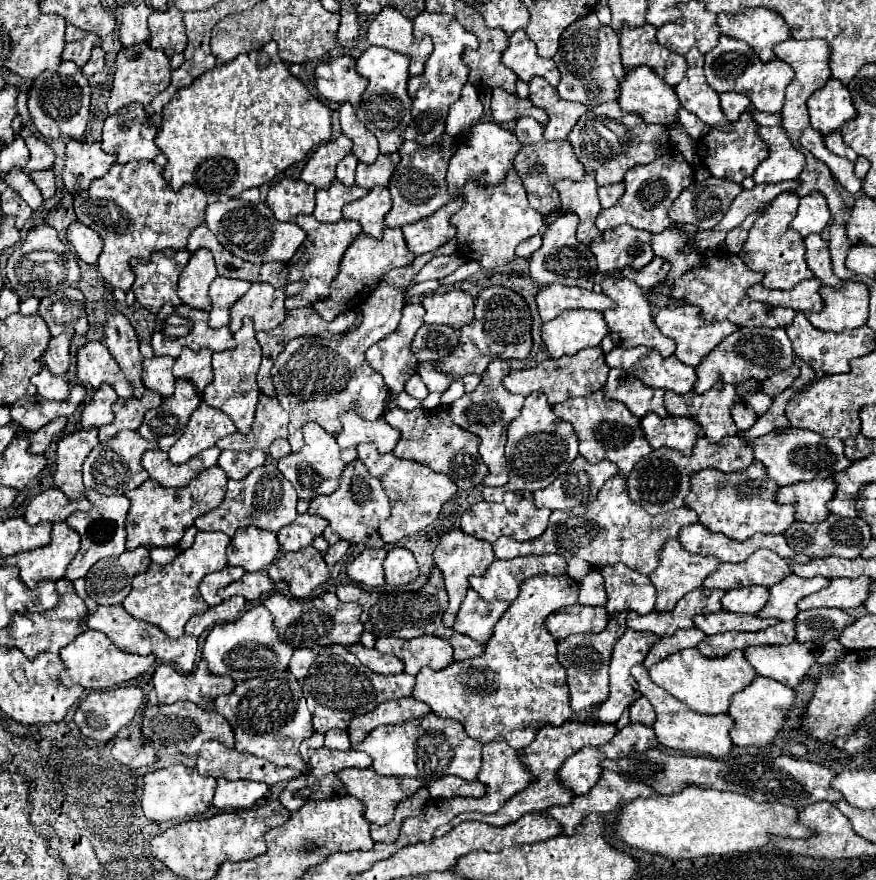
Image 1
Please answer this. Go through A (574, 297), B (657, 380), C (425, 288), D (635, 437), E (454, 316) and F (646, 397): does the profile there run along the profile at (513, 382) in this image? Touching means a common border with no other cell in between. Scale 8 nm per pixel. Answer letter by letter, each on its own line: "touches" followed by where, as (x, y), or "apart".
A: apart
B: touches (606, 361)
C: apart
D: touches (578, 396)
E: apart
F: touches (607, 377)

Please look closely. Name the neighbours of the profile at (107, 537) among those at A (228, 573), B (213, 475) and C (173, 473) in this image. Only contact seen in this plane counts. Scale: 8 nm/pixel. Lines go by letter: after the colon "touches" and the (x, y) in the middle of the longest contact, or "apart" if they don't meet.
A: apart
B: touches (126, 519)
C: apart

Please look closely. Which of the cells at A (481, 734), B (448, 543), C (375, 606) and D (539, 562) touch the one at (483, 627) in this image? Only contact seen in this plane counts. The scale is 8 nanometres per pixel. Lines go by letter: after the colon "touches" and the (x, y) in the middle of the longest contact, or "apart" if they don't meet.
A: touches (497, 622)
B: touches (460, 607)
C: touches (468, 636)
D: touches (488, 600)

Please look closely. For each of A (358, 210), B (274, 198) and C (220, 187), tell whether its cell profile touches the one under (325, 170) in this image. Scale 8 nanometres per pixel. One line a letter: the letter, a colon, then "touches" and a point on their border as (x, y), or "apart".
A: apart
B: touches (309, 183)
C: touches (320, 145)

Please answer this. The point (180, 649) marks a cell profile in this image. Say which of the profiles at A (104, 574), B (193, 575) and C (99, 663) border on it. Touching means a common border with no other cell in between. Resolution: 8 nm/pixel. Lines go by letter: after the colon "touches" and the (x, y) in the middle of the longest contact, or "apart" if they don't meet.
A: touches (110, 605)
B: touches (150, 624)
C: touches (119, 648)

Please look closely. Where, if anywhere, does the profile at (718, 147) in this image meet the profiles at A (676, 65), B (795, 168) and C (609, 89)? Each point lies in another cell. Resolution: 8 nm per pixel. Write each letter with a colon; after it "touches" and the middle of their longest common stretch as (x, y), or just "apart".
A: apart
B: touches (767, 147)
C: apart

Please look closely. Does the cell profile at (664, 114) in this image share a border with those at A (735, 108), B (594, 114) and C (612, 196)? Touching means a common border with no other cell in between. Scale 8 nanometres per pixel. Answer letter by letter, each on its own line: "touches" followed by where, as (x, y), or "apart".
A: apart
B: touches (640, 116)
C: apart

